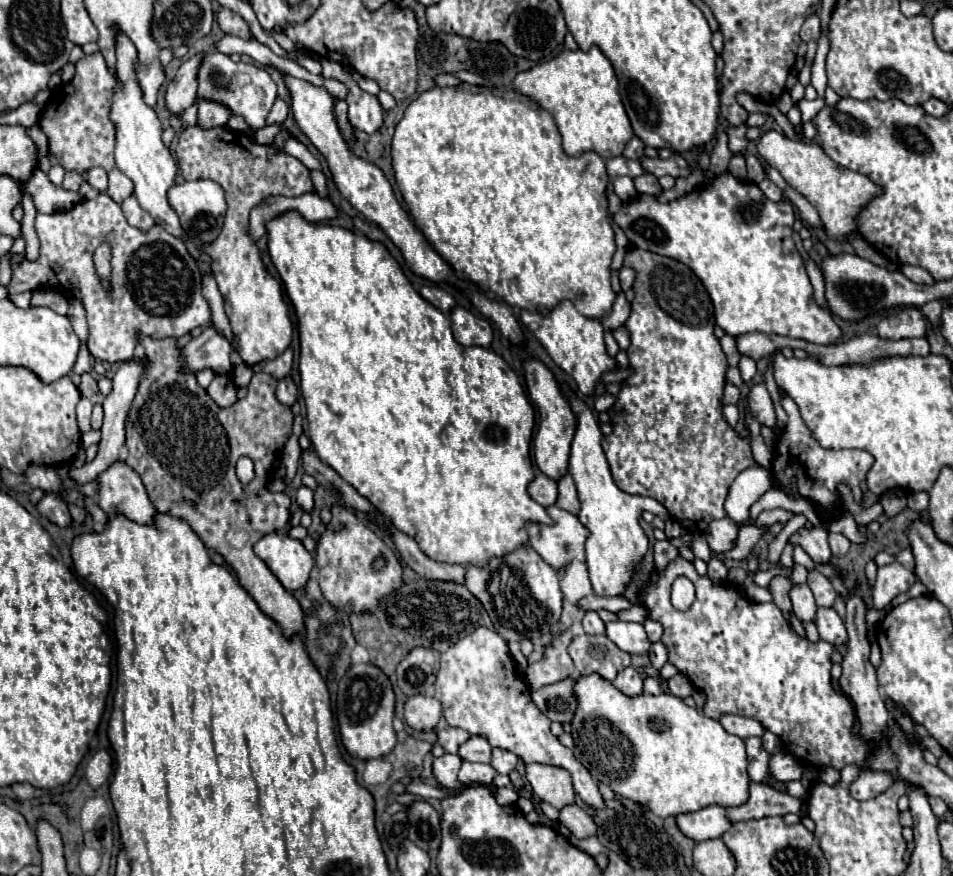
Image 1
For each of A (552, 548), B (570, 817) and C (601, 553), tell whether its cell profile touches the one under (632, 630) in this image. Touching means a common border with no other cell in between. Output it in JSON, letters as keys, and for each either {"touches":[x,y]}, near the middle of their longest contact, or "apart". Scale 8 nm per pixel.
{"A":"apart","B":"apart","C":"apart"}

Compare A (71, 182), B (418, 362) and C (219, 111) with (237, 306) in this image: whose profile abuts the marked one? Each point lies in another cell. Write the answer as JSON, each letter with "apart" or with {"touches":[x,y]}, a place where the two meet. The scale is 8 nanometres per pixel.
{"A":"apart","B":{"touches":[291,307]},"C":{"touches":[210,126]}}

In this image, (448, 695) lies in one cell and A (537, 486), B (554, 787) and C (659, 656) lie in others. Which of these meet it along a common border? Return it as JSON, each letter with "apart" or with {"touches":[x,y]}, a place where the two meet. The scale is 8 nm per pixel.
{"A":"apart","B":{"touches":[561,768]},"C":"apart"}

